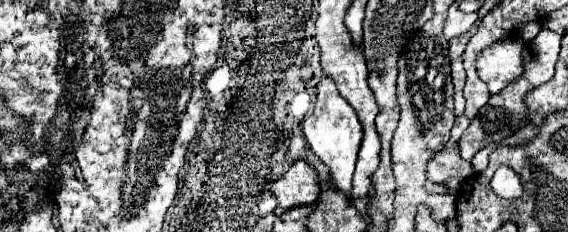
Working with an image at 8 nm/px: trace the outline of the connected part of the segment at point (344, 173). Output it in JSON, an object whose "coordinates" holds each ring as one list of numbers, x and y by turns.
{"coordinates":[[332,79,320,81,316,89,318,89,318,97,316,97,314,113,302,123,302,129,304,129,304,135,308,139,310,149,330,169,330,177,326,181,328,187,348,195,350,189,352,189,352,175,354,175,356,155,358,155,360,141,362,141,362,125,356,117,356,111,346,103,346,99,342,99,342,95,338,93]]}

